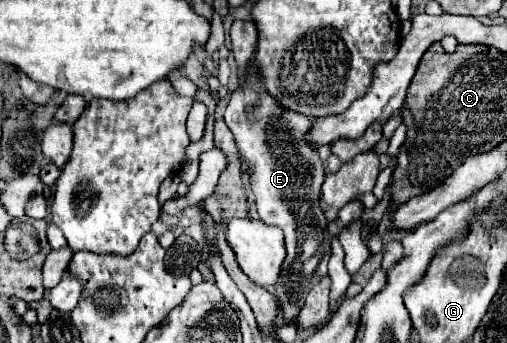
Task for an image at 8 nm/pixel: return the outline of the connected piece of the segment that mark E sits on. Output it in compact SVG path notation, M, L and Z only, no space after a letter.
M251 63L245 91L231 95L225 109L225 123L235 135L239 153L251 167L249 185L261 221L279 227L285 235L287 257L285 265L281 265L281 279L275 285L275 297L281 317L287 323L297 323L307 293L323 275L327 275L327 261L331 257L331 235L327 231L327 219L319 207L319 191L325 171L317 151L305 143L313 119L279 107L275 99L265 93L257 67Z

